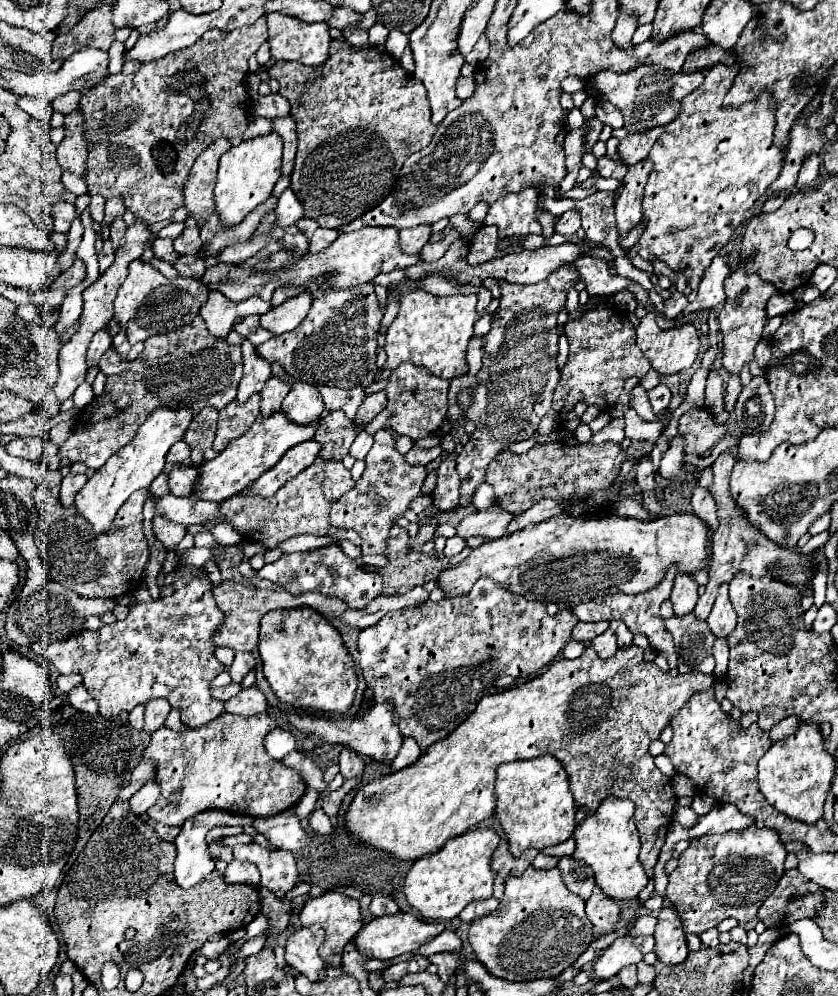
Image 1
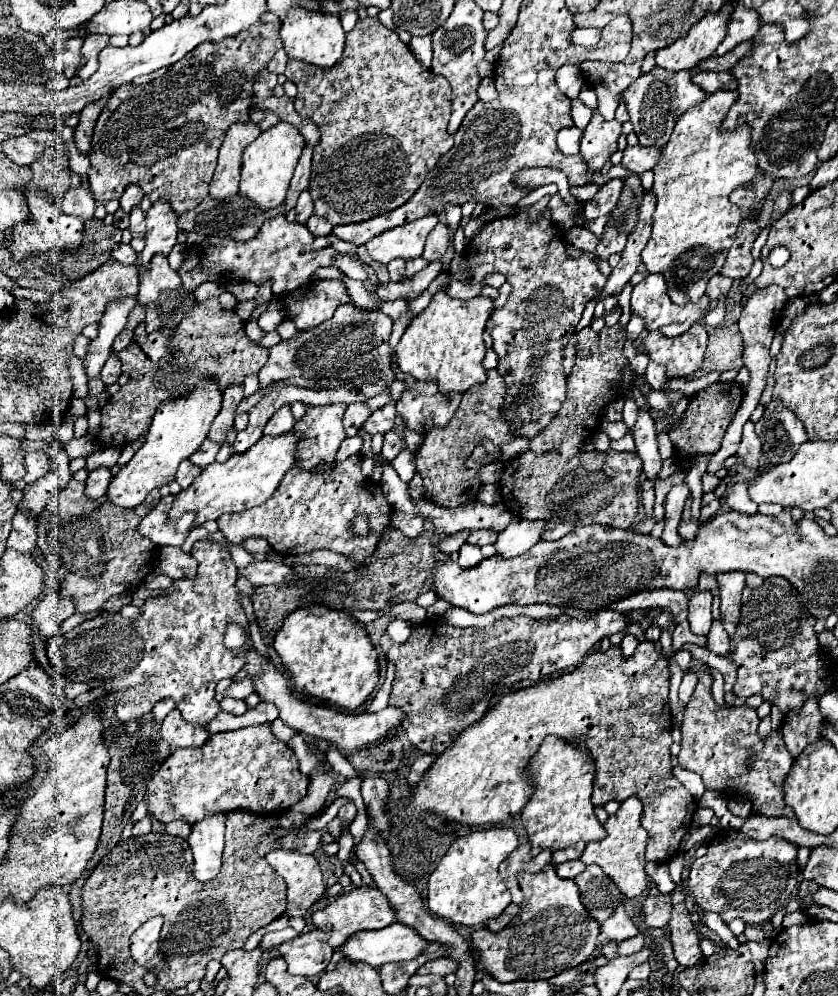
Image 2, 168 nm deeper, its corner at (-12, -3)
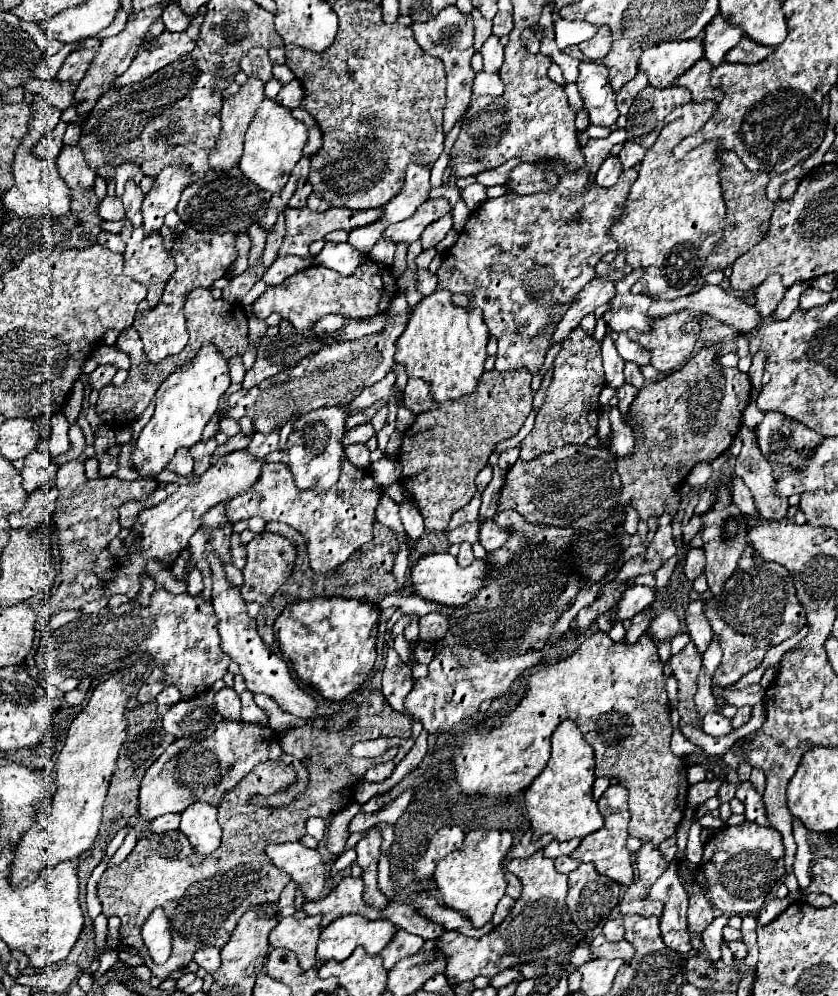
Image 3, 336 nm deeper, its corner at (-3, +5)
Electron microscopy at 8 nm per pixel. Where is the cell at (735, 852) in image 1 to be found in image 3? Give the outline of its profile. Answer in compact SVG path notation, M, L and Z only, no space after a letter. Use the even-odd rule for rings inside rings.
M743 822L713 832L703 848L699 870L705 874L705 896L715 908L737 916L755 916L785 878L785 848L781 834L771 826Z

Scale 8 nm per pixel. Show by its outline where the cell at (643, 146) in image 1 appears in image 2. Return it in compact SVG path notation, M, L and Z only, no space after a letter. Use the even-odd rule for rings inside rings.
M626 146L622 166L632 174L642 174L652 170L660 158L658 148L644 148L644 146Z

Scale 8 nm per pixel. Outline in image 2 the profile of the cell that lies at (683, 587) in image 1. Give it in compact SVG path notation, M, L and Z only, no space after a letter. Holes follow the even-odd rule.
M694 592L694 596L688 602L688 622L690 630L698 636L708 636L712 626L712 594L706 592Z

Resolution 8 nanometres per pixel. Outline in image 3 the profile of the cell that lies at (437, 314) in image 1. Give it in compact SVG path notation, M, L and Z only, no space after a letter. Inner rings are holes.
M435 290L433 294L425 296L411 312L411 318L407 322L405 332L397 338L397 352L395 362L401 362L407 370L407 376L427 380L431 386L431 396L435 402L455 400L463 394L469 394L477 386L477 378L483 372L483 362L487 358L485 346L487 346L489 332L483 326L483 314L479 308L461 308L451 302L449 290Z

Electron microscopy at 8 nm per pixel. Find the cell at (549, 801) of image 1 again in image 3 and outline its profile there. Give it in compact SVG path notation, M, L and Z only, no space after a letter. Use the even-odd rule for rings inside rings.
M571 720L561 722L551 736L551 758L543 772L533 780L525 792L527 816L531 822L533 838L537 840L543 834L551 834L553 840L563 842L571 838L585 838L587 834L603 826L603 816L597 810L597 802L591 798L593 790L593 748L585 742L579 726Z

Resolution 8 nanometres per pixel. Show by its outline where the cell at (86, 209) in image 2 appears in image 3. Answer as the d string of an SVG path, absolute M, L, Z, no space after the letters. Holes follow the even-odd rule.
M63 146L61 154L57 158L57 168L65 184L73 188L93 188L95 182L95 172L87 166L83 152L79 146Z

